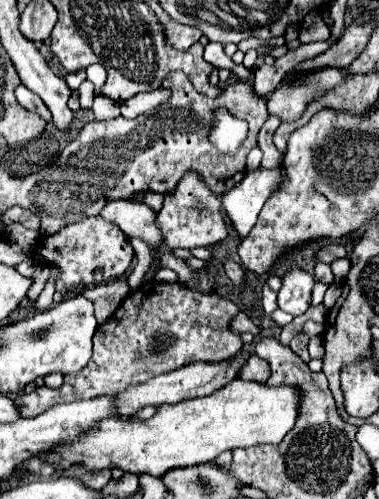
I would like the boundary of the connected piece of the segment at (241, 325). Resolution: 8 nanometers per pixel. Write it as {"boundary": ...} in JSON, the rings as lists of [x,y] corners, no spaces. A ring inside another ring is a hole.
{"boundary":[[[241,312],[241,314],[237,314],[235,318],[233,318],[233,322],[231,322],[231,330],[237,334],[237,332],[251,332],[251,334],[259,334],[259,328],[251,322],[251,318],[245,314],[245,312]]]}

